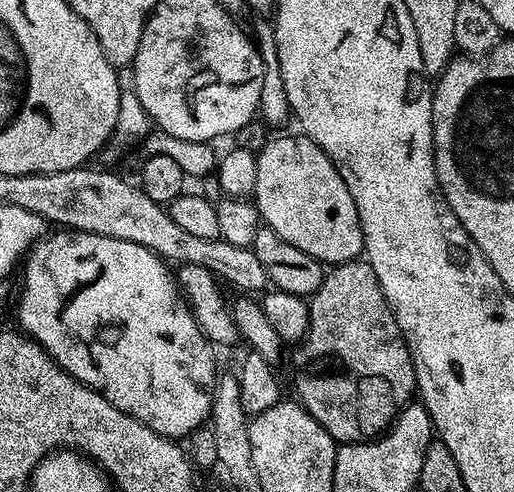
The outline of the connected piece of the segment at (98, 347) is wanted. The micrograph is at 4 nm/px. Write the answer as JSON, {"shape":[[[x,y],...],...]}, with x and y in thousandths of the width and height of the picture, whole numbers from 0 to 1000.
{"shape":[[[109,465],[76,486],[51,514],[45,545],[45,591],[37,598],[37,663],[43,677],[68,689],[74,703],[84,705],[86,715],[107,734],[134,764],[142,764],[154,776],[165,778],[173,789],[191,793],[220,821],[220,829],[235,829],[251,846],[274,854],[298,878],[335,894],[362,892],[385,866],[405,856],[411,837],[411,805],[422,774],[422,750],[418,752],[418,720],[412,697],[391,675],[375,634],[364,624],[364,608],[348,585],[342,559],[333,557],[327,535],[298,514],[290,504],[274,496],[259,496],[251,488],[228,488],[212,480],[189,480],[156,467]]]}

